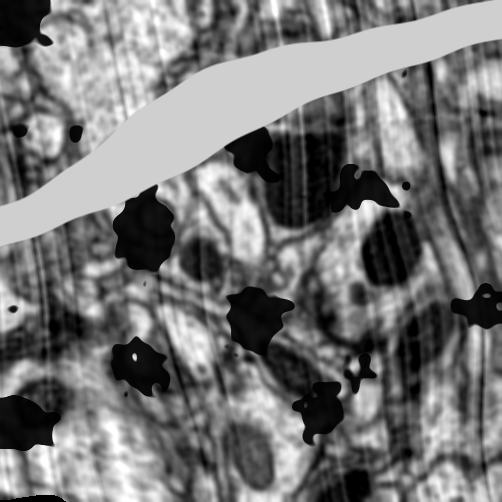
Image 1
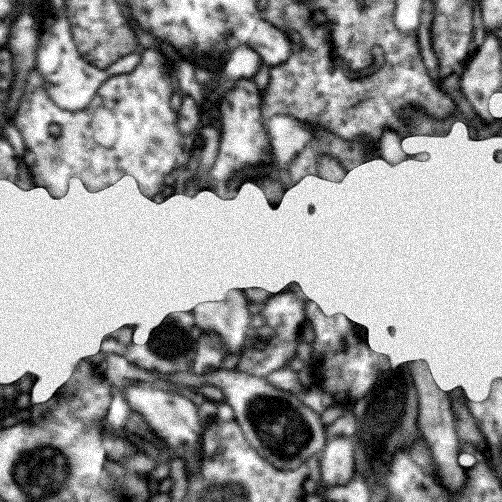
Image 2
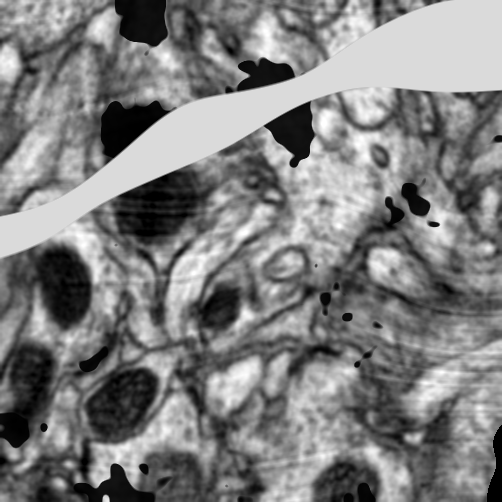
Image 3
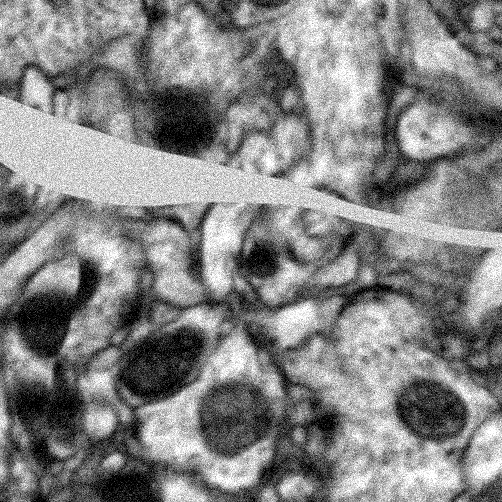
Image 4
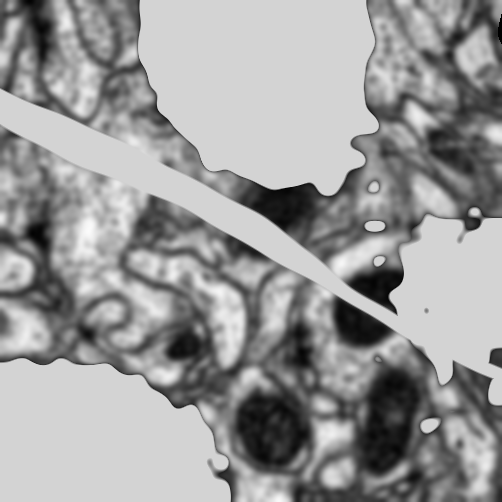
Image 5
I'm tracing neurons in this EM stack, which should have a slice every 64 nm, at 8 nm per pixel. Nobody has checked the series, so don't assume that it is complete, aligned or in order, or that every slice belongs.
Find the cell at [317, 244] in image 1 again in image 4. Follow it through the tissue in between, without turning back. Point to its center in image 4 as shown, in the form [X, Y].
[135, 229]

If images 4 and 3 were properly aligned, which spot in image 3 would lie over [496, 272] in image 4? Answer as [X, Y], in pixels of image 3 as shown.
[448, 378]

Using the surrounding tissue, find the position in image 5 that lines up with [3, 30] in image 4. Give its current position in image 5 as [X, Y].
[413, 60]

